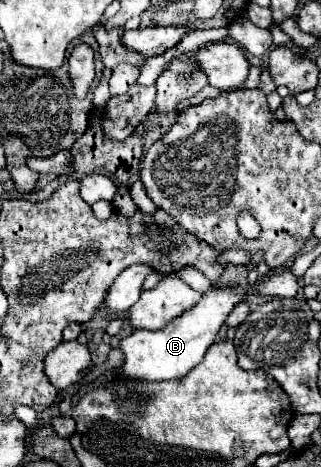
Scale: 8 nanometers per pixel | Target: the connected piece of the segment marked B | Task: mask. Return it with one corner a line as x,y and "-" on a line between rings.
211,288
203,294
197,306
177,316
173,322
165,324
161,330
131,332
129,336
121,338
121,350
125,352
125,362
117,374
123,374
125,378
155,380
155,382
183,378
191,368
195,368
203,360
207,348
215,342
215,336
219,328
223,326
225,318
229,316
229,312
237,304
245,302
245,298
247,298
247,292
243,288

